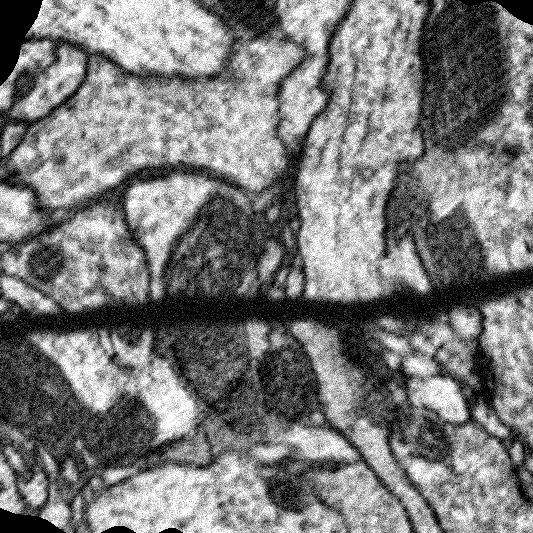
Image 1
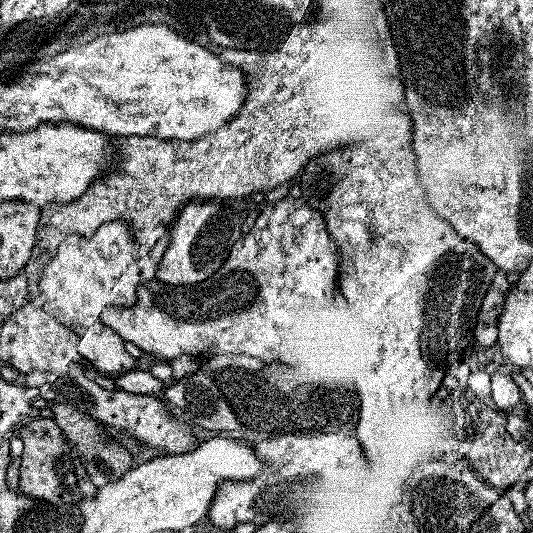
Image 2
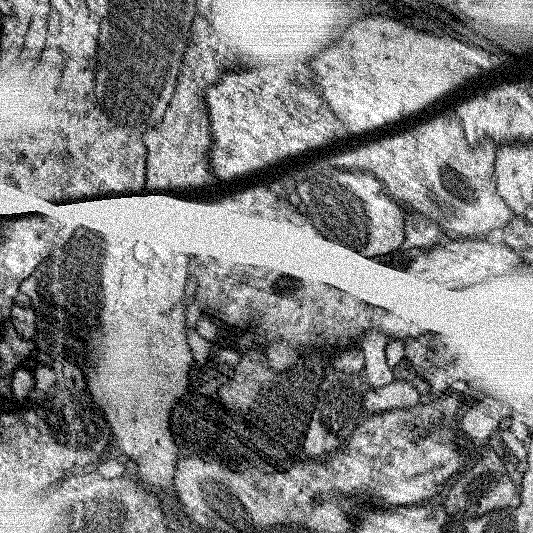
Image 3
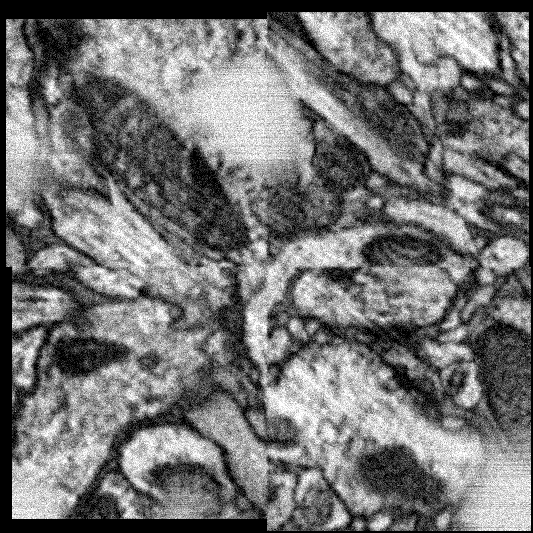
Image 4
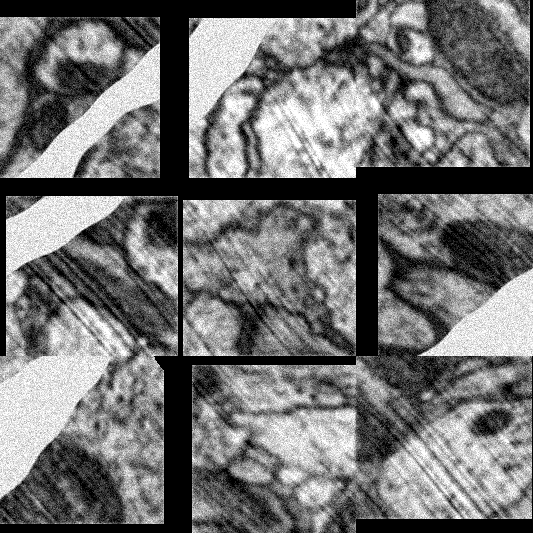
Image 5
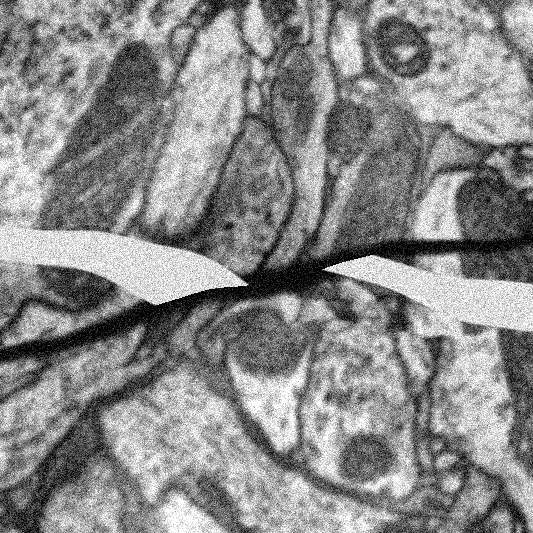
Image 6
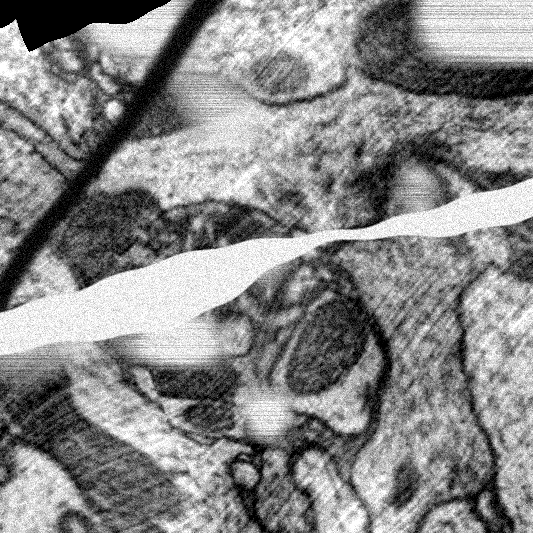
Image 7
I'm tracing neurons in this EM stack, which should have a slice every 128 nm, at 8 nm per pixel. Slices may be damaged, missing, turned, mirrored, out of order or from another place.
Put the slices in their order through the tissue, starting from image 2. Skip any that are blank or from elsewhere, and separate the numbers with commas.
2, 3, 7, 1, 6, 4, 5

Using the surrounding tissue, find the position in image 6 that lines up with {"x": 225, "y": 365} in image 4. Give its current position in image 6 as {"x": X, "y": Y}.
{"x": 158, "y": 399}

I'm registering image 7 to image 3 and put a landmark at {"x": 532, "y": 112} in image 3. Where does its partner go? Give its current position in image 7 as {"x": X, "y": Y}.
{"x": 485, "y": 525}

